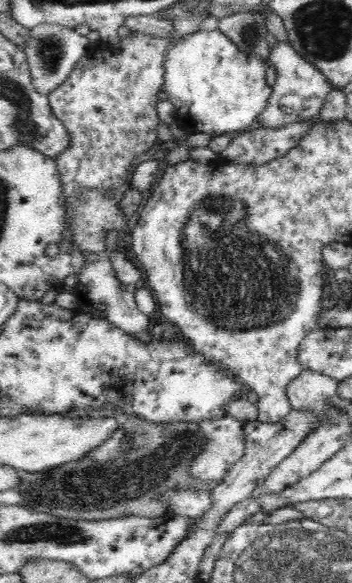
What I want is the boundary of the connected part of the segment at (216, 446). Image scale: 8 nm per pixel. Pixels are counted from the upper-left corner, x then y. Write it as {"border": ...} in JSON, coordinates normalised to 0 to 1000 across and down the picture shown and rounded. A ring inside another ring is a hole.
{"border":[[[639,710],[611,719],[574,719],[560,729],[585,762],[543,789],[534,810],[565,825],[628,825],[696,777],[696,726]]]}

